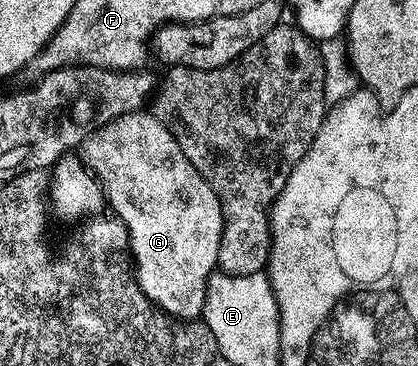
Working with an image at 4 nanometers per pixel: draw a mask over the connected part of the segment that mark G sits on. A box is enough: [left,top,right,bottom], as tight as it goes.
[78,109,224,321]

